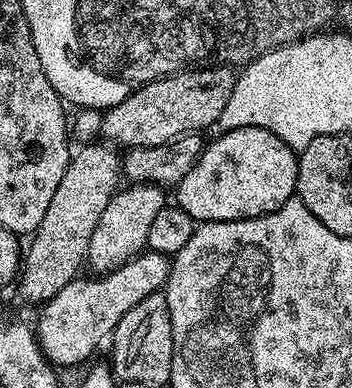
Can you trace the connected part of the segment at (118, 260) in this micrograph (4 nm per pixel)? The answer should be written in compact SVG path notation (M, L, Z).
M130 183L128 186L122 187L118 192L113 195L111 198L111 202L107 202L107 210L103 210L103 215L99 218L99 226L95 226L95 232L91 234L91 240L89 242L89 252L87 255L87 264L88 267L93 267L94 270L92 270L94 273L97 274L104 274L109 273L111 271L115 271L117 268L123 266L125 263L127 263L130 259L133 257L137 257L142 252L146 251L147 248L147 234L149 231L151 231L151 222L155 218L155 214L159 214L159 210L163 210L165 207L167 207L167 200L165 200L166 193L162 191L162 189L158 188L156 184L134 184Z

